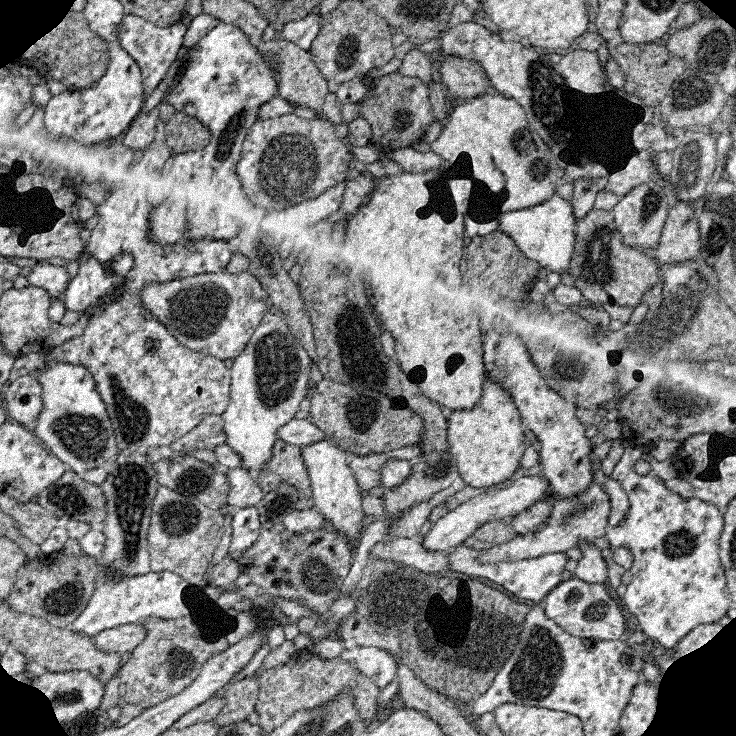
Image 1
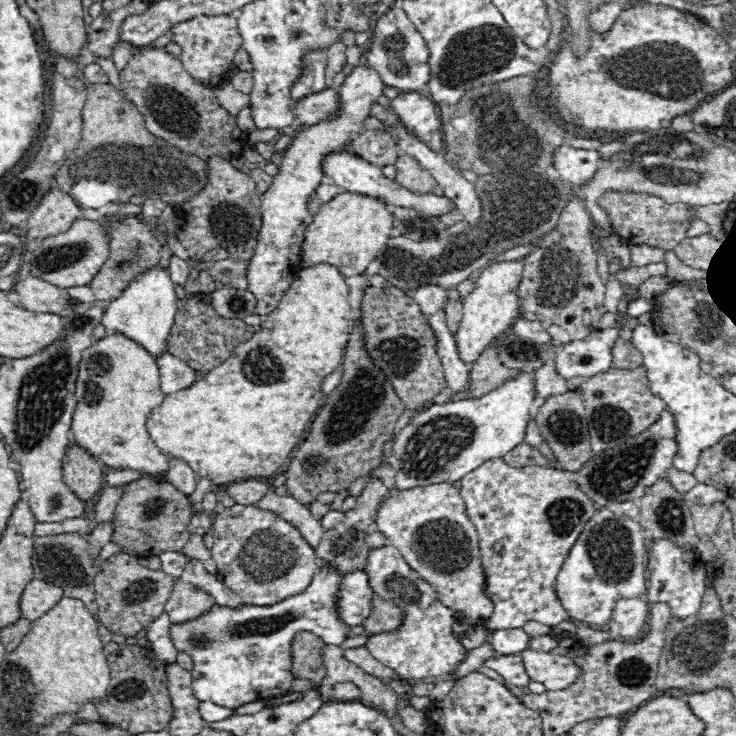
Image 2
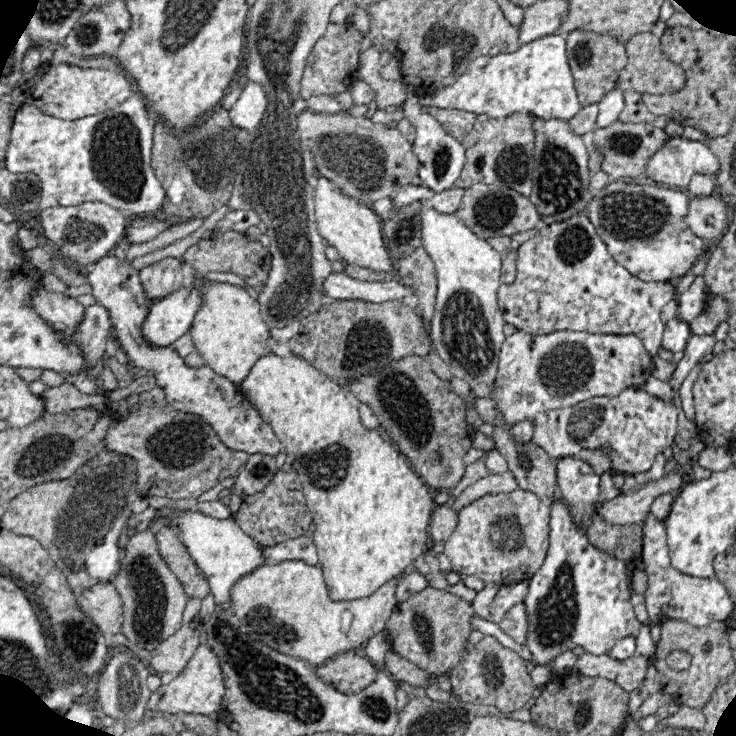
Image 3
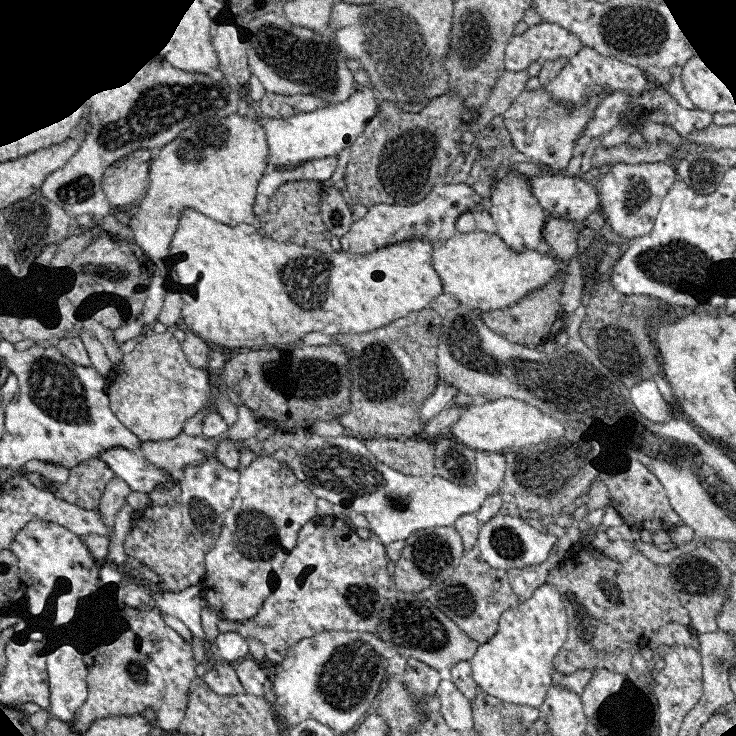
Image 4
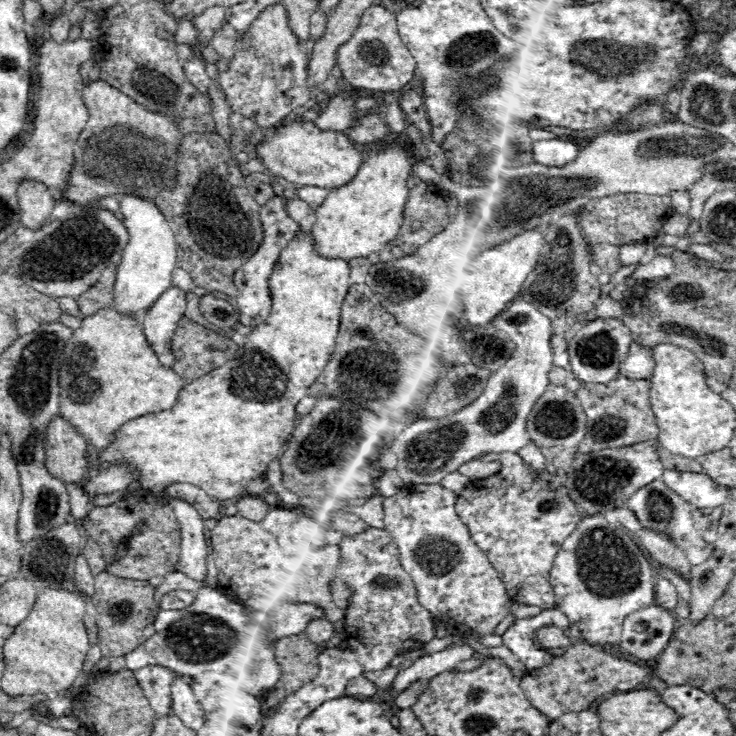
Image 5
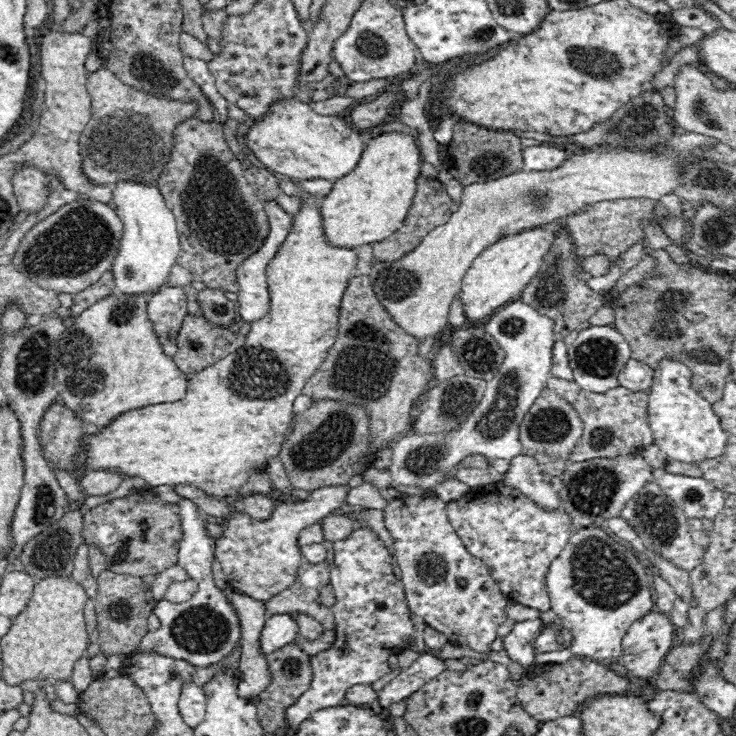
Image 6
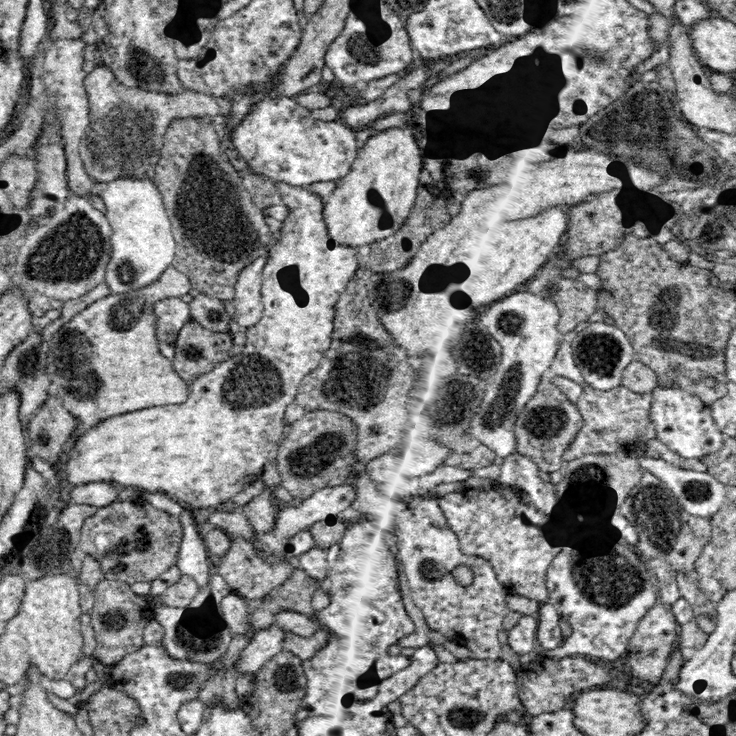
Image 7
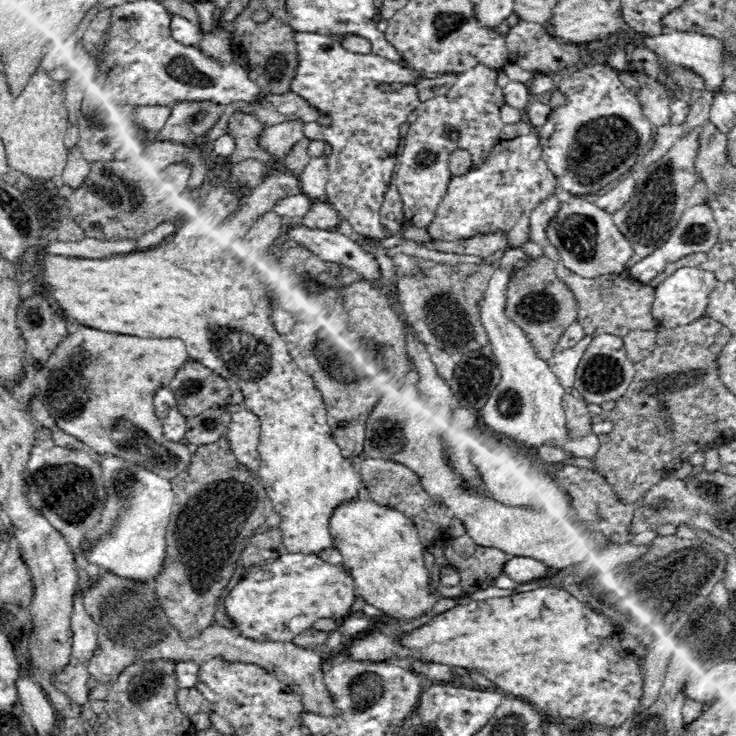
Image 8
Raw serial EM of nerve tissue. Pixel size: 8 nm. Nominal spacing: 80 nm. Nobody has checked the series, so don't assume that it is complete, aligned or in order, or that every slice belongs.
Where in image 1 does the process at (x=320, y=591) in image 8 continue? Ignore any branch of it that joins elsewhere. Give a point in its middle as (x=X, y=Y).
(x=517, y=495)

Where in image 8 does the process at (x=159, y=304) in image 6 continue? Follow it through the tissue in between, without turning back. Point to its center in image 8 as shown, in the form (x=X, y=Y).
(x=166, y=408)

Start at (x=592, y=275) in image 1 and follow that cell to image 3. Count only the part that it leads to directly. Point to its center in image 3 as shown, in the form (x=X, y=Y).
(x=175, y=555)

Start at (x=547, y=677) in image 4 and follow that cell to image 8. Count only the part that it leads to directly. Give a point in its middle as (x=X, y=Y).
(x=684, y=296)

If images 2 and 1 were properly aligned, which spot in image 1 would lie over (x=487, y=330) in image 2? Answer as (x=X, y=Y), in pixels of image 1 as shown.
(x=324, y=485)

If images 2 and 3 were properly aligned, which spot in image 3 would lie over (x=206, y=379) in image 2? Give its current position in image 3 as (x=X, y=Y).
(x=318, y=523)

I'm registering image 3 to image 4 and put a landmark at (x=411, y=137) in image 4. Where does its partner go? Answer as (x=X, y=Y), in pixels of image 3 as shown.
(x=150, y=455)

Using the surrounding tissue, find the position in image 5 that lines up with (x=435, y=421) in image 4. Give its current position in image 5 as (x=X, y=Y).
(x=451, y=338)

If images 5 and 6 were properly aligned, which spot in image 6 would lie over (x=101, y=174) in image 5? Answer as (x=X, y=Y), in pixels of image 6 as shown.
(x=104, y=168)

